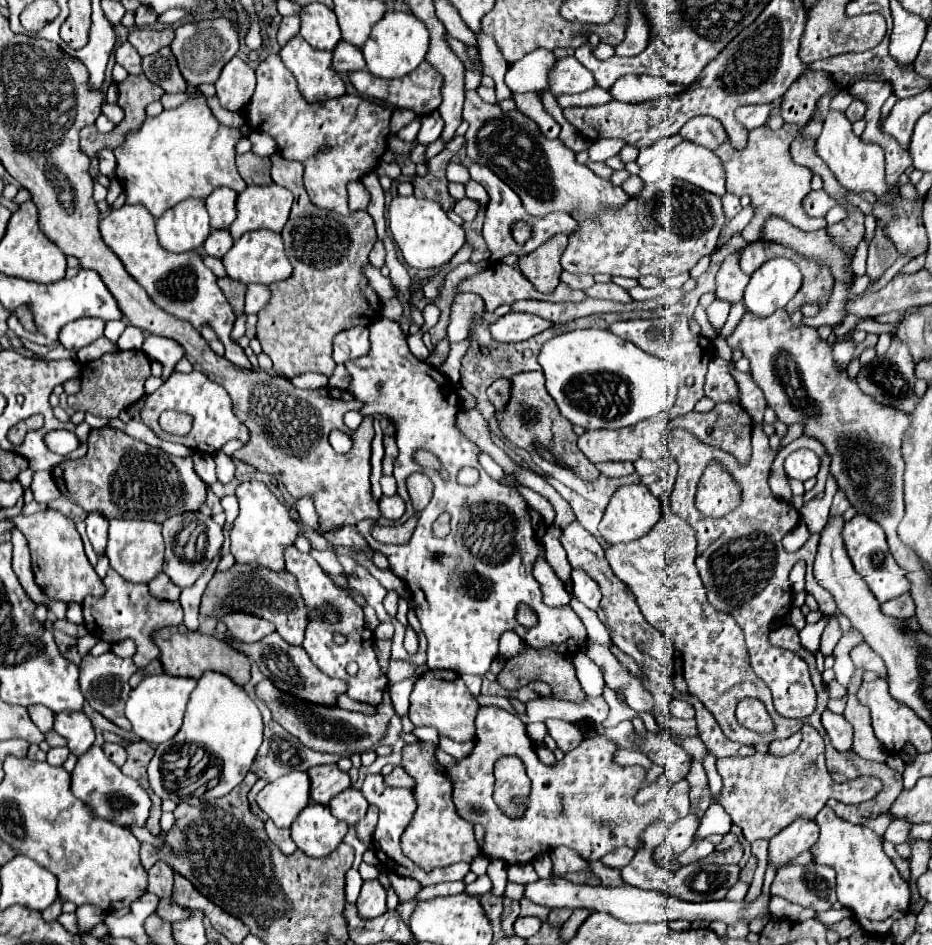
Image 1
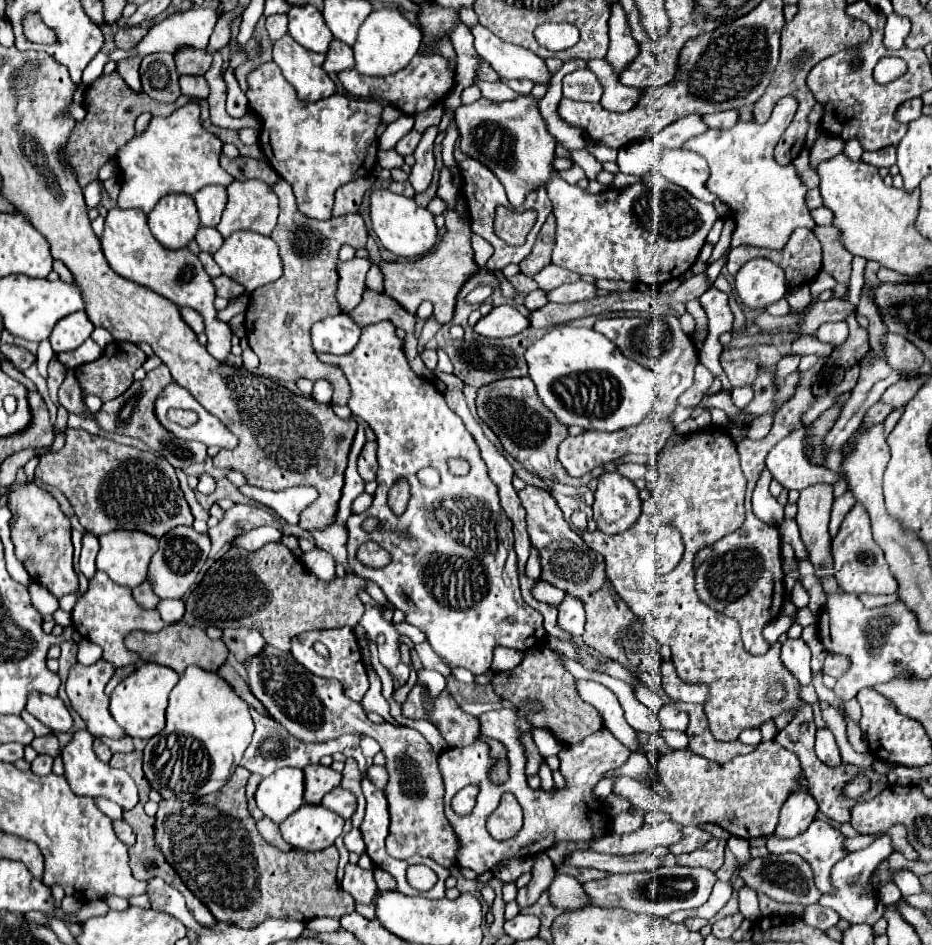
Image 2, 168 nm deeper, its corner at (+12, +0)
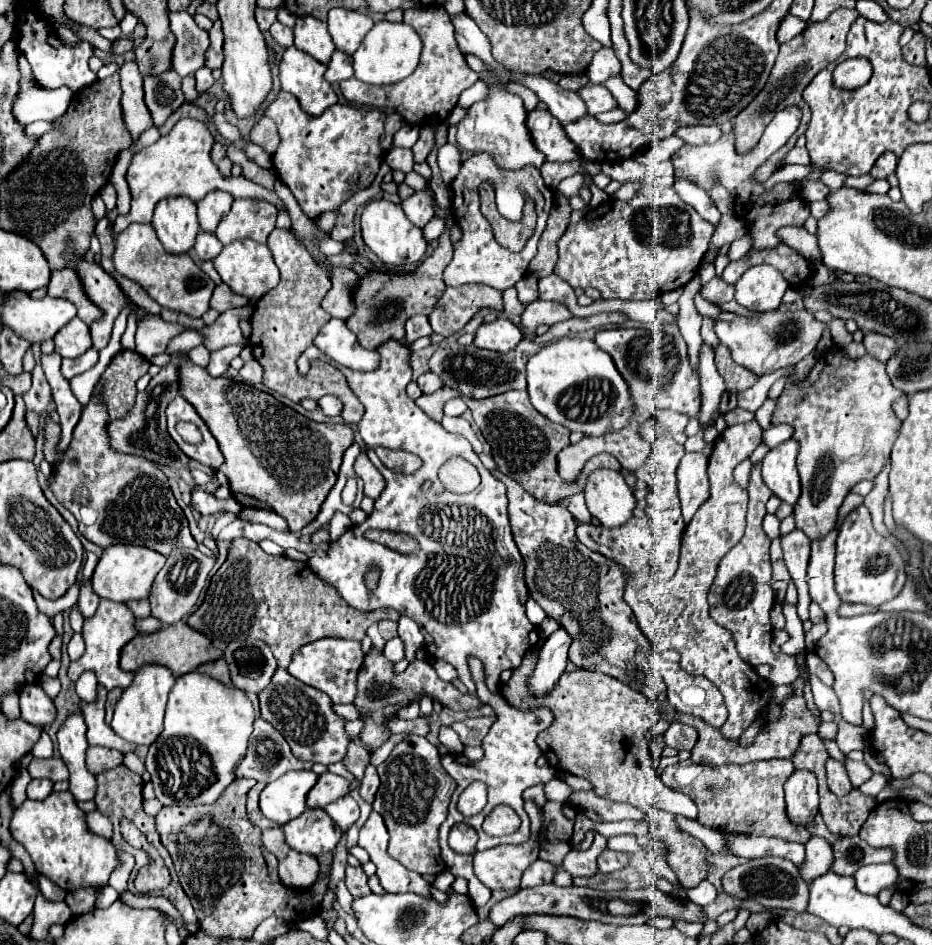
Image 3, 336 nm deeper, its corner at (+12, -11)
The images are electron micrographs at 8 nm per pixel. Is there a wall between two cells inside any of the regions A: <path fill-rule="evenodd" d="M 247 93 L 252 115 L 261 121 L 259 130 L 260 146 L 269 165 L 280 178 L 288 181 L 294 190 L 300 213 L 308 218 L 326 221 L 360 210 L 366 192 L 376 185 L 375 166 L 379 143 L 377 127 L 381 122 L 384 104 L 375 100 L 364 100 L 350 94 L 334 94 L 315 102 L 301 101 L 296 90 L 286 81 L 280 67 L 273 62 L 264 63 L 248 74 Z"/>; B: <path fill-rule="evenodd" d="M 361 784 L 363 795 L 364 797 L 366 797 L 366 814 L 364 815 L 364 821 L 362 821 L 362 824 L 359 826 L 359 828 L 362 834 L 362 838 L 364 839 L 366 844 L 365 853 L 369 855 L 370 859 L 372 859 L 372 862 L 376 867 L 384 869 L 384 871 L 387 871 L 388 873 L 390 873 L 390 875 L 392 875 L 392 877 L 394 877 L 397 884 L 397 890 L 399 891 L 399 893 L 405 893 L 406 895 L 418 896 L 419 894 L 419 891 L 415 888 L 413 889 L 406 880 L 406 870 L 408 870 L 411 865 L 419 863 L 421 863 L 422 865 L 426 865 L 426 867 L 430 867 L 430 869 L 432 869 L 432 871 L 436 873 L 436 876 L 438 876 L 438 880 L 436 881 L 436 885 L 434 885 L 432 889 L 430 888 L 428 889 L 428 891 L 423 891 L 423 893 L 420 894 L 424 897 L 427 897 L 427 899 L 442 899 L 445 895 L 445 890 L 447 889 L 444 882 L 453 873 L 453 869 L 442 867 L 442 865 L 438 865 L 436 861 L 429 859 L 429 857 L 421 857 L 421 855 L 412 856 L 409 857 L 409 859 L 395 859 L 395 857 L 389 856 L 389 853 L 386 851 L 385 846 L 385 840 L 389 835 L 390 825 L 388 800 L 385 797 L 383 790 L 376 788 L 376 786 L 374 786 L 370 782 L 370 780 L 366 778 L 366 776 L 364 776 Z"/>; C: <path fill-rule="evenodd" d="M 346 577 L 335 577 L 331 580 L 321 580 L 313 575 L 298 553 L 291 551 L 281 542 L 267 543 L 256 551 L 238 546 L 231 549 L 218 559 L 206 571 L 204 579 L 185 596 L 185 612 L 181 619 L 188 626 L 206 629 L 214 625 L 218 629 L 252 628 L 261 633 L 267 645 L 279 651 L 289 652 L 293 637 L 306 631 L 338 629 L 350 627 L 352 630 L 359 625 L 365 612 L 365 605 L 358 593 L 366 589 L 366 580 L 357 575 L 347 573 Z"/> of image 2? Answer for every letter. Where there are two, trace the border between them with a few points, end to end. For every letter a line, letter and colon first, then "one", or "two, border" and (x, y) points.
A: two, border (373, 175), (358, 177), (345, 182), (335, 191), (331, 208), (333, 217)
B: one
C: one

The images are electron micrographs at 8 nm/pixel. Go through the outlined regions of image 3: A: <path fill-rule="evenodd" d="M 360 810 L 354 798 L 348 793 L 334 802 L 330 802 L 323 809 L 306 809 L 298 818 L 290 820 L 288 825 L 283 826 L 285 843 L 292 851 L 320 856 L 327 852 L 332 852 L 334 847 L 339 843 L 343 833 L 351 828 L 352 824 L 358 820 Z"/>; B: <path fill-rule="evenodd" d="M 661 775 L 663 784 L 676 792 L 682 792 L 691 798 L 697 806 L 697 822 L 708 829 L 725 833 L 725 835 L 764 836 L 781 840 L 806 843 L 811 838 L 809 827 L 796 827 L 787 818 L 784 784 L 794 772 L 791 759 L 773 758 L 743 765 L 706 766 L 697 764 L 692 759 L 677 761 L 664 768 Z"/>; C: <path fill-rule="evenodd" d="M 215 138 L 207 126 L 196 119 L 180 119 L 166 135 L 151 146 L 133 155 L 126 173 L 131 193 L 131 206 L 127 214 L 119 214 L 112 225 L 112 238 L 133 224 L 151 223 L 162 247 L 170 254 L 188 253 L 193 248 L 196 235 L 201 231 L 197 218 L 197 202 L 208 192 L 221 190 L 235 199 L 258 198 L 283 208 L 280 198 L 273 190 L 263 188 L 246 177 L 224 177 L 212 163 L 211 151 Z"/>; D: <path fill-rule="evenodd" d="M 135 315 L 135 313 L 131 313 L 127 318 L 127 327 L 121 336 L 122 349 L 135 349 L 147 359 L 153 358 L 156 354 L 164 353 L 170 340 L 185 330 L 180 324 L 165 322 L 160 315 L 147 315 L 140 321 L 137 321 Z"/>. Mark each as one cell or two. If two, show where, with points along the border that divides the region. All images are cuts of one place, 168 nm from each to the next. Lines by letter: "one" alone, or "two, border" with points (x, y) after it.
A: two, border (323, 808), (332, 820), (343, 832)
B: one
C: two, border (196, 203), (183, 195), (164, 197), (155, 206), (151, 222)
D: two, border (137, 321), (134, 333), (135, 348)

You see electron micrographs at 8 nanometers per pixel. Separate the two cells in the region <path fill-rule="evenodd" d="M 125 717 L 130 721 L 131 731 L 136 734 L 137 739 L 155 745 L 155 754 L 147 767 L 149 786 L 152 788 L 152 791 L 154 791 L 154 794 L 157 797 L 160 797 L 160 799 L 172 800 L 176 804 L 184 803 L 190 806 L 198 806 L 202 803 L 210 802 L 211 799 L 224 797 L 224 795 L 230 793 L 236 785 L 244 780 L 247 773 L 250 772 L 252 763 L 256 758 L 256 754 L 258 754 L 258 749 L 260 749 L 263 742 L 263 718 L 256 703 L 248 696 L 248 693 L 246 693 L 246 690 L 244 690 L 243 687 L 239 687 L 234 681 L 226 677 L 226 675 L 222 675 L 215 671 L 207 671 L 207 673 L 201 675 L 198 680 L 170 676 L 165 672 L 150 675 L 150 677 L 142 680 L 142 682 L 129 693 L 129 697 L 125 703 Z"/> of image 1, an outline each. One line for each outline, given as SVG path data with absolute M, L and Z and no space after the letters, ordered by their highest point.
M207 671L207 673L204 673L204 675L201 675L200 678L198 678L197 687L189 697L188 706L183 718L183 725L178 730L178 733L176 733L176 735L174 735L174 737L169 741L164 741L164 743L160 743L160 745L155 746L155 754L147 767L149 786L152 788L152 791L154 791L154 794L157 797L160 797L160 799L172 800L176 804L184 803L190 806L198 806L202 803L210 802L211 799L224 797L224 795L230 793L236 785L240 784L242 780L244 780L244 777L246 777L247 773L250 772L252 763L256 758L256 754L258 754L258 749L260 749L263 742L263 728L264 724L262 714L260 713L260 710L258 710L258 706L256 706L253 699L248 696L246 690L244 690L243 687L236 685L236 683L226 677L226 675L222 675L215 671Z
M167 673L150 675L132 689L125 703L125 717L131 724L131 731L137 739L155 746L169 741L183 725L185 710L197 679L170 676Z

